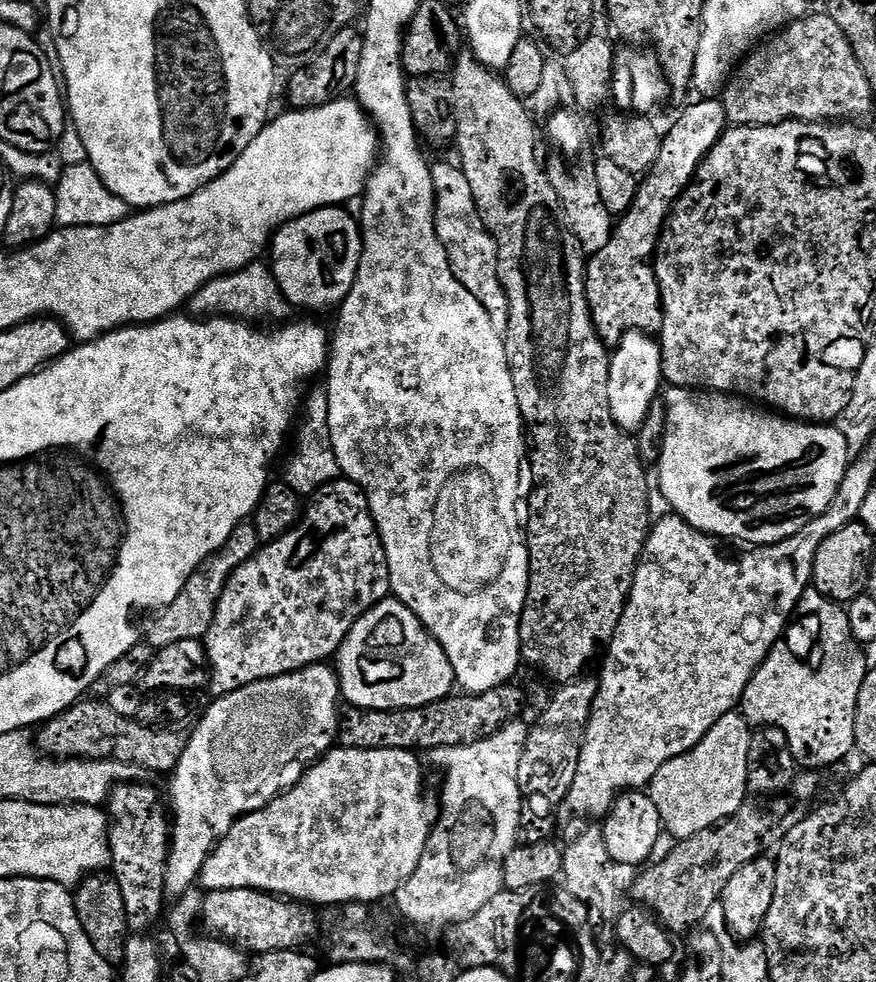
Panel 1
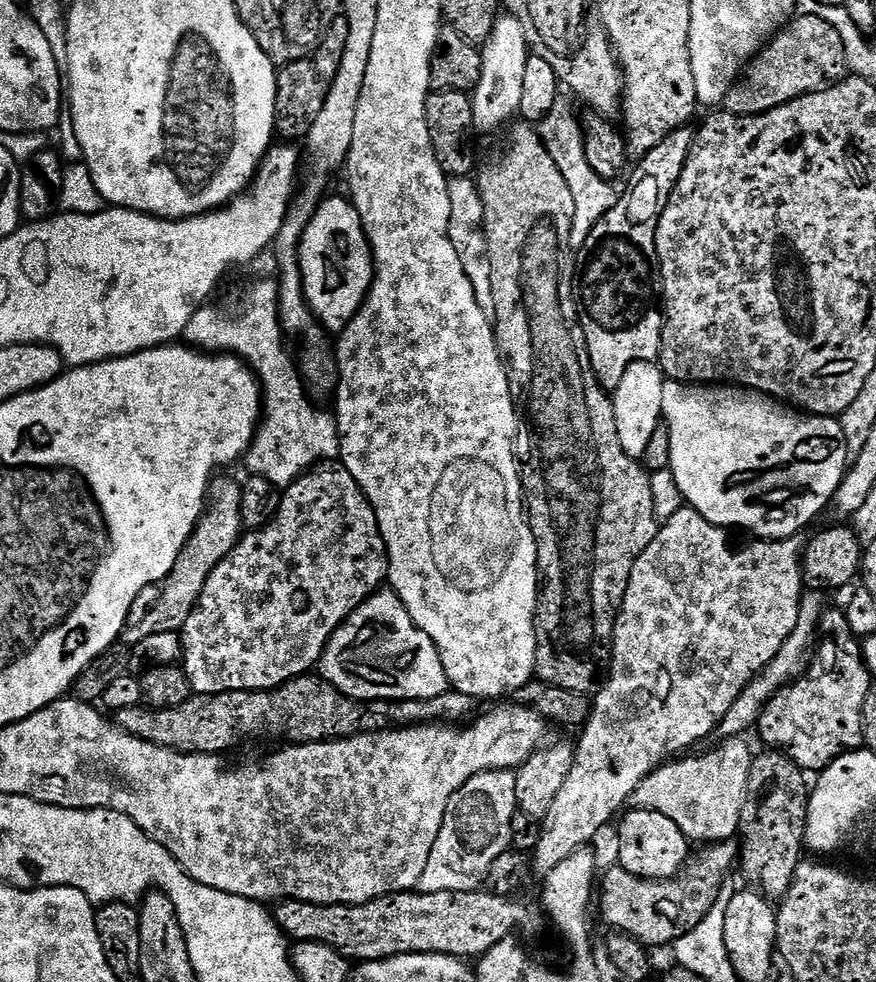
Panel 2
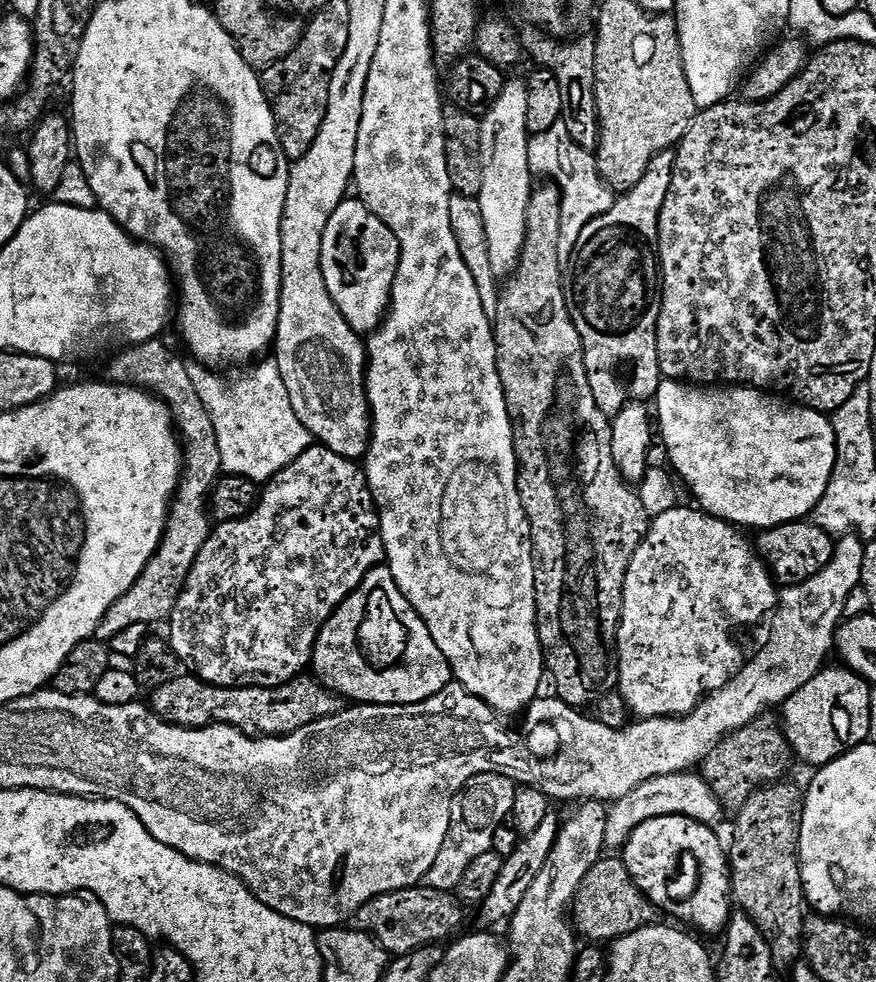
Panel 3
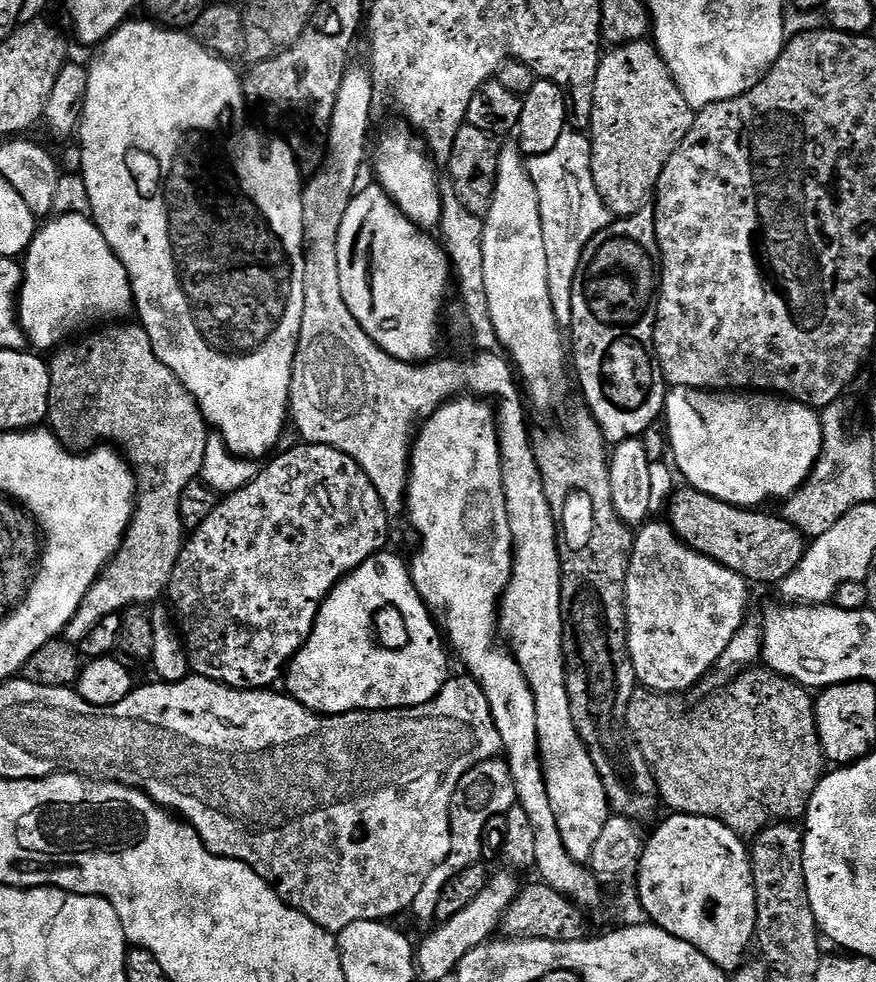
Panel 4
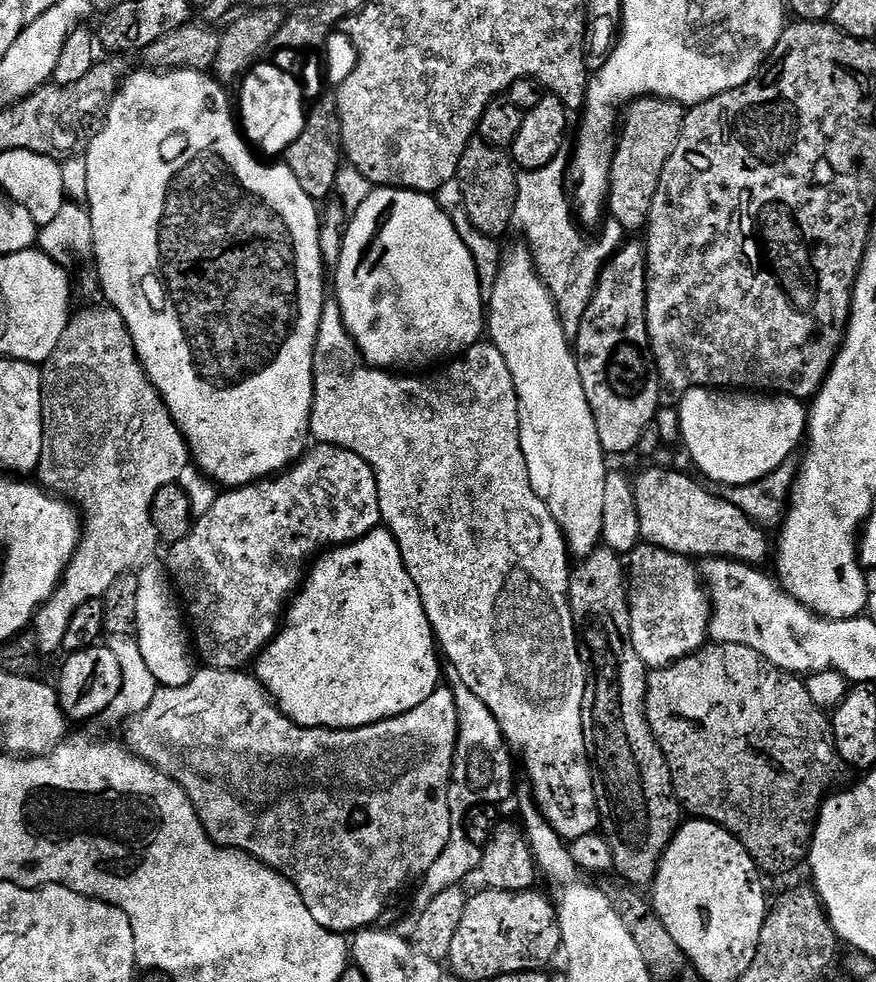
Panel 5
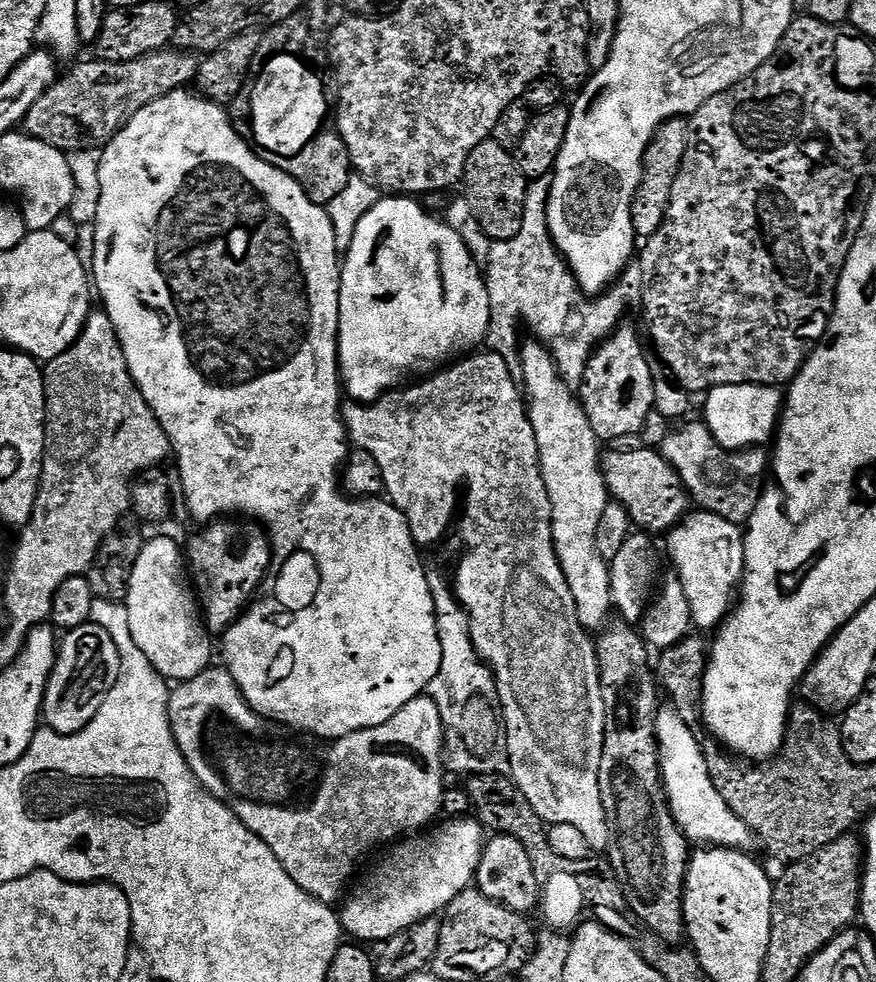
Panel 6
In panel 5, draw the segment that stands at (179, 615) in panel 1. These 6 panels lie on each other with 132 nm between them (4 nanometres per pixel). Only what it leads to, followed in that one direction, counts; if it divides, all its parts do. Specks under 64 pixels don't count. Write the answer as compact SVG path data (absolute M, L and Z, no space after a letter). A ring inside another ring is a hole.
M107 302L99 303L94 305L93 308L86 309L85 312L78 313L77 316L75 313L69 319L66 330L60 339L60 344L52 351L50 358L44 361L40 373L40 381L42 382L42 458L38 469L38 480L47 491L59 494L61 497L75 502L82 509L82 531L80 541L76 544L76 553L72 556L68 567L64 569L64 575L60 577L60 583L52 591L51 598L43 606L37 608L34 617L34 629L36 628L34 639L41 653L42 651L61 651L64 648L64 639L66 638L70 618L74 616L82 602L100 600L109 589L117 585L118 581L116 579L119 576L124 576L127 572L132 571L132 573L135 573L137 569L153 559L152 551L155 550L156 544L158 545L158 537L152 521L152 499L162 486L177 483L182 470L189 467L190 464L190 453L188 444L184 440L184 435L180 433L180 428L174 422L170 410L164 404L164 399L161 398L156 387L150 382L150 378L138 358L132 335L122 318L122 314L118 314L118 310Z

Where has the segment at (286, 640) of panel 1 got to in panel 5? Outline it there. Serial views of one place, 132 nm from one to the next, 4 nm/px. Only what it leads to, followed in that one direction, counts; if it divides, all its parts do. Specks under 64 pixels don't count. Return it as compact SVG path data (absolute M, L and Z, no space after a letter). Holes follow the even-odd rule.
M334 444L312 447L294 466L271 478L221 491L214 506L193 523L186 538L167 549L166 567L190 625L195 655L201 656L207 667L247 669L281 627L282 617L305 579L310 557L329 546L361 540L367 532L381 527L378 482L372 467L358 454Z

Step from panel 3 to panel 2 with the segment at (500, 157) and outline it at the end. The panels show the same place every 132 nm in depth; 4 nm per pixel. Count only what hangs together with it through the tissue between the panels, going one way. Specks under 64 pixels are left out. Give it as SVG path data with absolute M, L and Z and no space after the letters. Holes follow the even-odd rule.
M513 14L501 15L482 48L482 78L471 93L474 124L484 132L496 132L519 113L522 78L530 55L525 24Z

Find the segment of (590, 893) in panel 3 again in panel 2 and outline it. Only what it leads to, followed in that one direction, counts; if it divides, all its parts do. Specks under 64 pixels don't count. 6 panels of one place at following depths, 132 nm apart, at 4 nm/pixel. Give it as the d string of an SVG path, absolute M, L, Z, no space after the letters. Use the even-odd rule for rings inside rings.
M735 839L721 840L719 842L708 842L703 845L701 852L693 851L688 859L684 861L684 867L671 876L669 880L646 880L643 876L630 874L625 868L613 866L604 876L604 885L599 885L600 912L609 925L609 929L624 932L632 936L645 946L652 944L666 944L672 946L676 940L688 934L690 930L702 922L706 914L709 914L711 906L718 898L719 888L725 879L729 877L728 870L733 868L738 860L738 844Z

